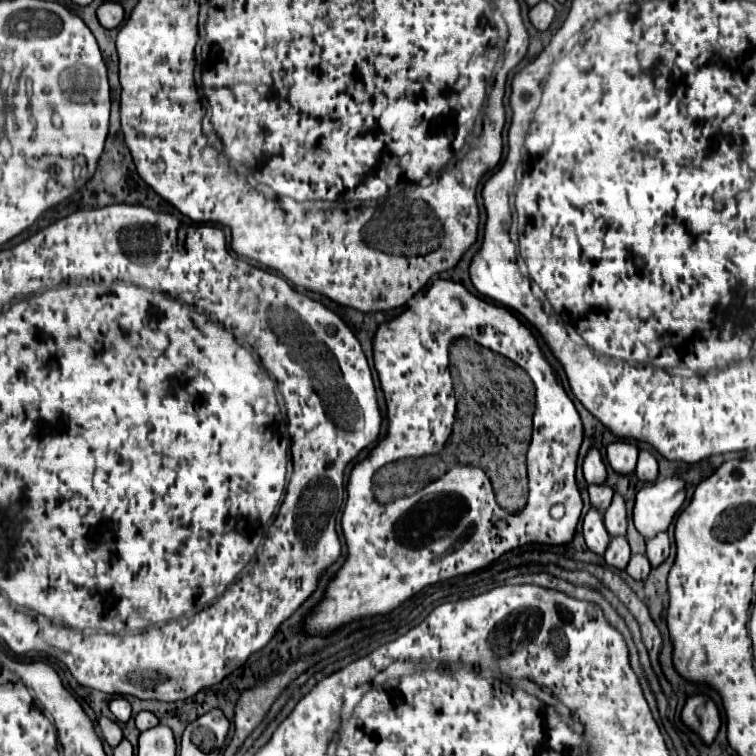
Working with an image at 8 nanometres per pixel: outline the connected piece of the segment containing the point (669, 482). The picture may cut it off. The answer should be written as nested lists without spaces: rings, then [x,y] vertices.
[[[676,476],[648,484],[636,494],[632,514],[636,530],[644,538],[666,532],[684,500],[686,500],[684,482]]]

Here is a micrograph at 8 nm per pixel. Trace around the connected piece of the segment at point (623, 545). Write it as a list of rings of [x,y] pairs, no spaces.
[[[616,536],[612,538],[606,554],[604,554],[604,560],[608,566],[614,566],[618,570],[624,570],[628,560],[630,560],[630,546],[628,546],[628,540],[624,536]]]

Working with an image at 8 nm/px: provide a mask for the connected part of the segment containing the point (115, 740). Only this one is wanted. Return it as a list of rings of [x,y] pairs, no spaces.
[[[100,718],[98,724],[100,724],[100,728],[102,728],[104,740],[106,740],[112,748],[118,746],[120,740],[122,740],[122,730],[120,730],[120,726],[118,726],[116,722],[112,722],[110,718]]]

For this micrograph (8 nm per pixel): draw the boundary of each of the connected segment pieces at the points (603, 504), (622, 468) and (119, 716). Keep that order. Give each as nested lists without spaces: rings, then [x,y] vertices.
[[[600,484],[600,486],[588,486],[588,492],[590,492],[590,502],[596,510],[604,512],[610,502],[612,502],[612,496],[614,496],[614,490],[608,486],[608,484]]]
[[[614,442],[608,446],[608,462],[618,474],[634,474],[638,448],[628,442]]]
[[[114,698],[110,702],[110,712],[116,716],[116,720],[128,722],[128,718],[130,718],[130,702],[126,698]]]

